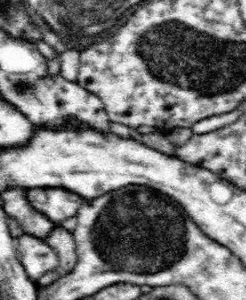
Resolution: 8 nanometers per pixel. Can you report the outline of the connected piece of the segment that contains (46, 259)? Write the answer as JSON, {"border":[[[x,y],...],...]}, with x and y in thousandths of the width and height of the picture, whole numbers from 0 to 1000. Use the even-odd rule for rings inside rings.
{"border":[[[106,777],[77,787],[69,803],[73,857],[134,940],[207,900],[244,907],[240,857],[191,810]]]}

